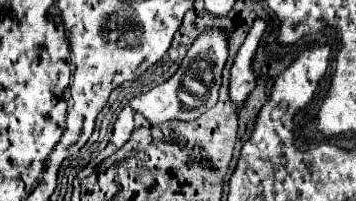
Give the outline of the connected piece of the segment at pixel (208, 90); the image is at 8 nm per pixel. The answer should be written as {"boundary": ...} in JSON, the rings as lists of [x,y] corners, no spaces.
{"boundary":[[[207,31],[187,51],[181,67],[171,79],[153,87],[151,91],[131,99],[131,109],[141,113],[151,125],[167,121],[195,121],[217,103],[217,91],[221,87],[221,71],[227,61],[227,35],[223,31]]]}

